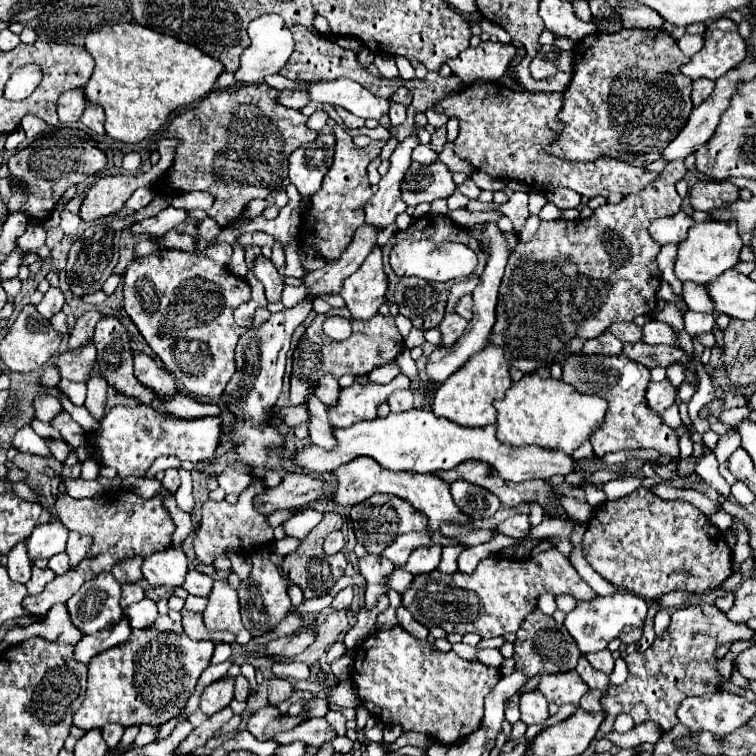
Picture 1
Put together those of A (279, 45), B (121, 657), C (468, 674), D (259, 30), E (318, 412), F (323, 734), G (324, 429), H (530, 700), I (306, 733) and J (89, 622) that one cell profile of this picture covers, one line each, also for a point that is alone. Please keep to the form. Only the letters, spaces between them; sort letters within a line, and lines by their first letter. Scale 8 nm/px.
A D
B
C
E G
F I
H
J

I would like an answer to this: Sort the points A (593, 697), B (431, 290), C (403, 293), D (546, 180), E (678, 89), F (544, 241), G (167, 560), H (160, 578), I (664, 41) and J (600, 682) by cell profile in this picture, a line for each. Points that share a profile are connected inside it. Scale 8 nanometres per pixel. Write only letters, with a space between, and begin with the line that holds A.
A
B C
D
E I
F
G H
J

